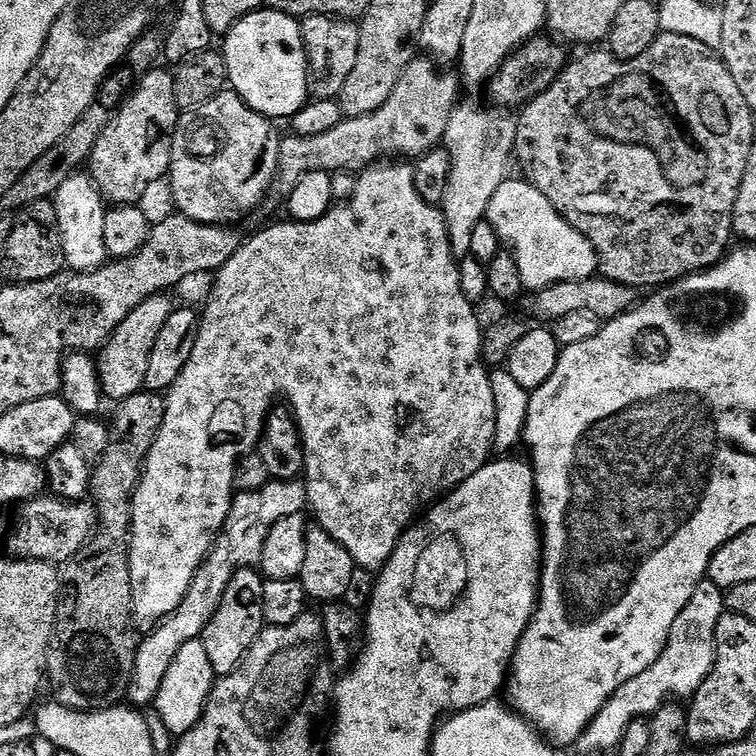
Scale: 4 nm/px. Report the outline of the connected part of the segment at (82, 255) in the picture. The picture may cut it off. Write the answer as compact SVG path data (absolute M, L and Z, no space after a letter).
M84 172L72 175L58 188L52 201L58 210L65 265L71 271L92 272L107 263L109 252L106 248L104 226L108 208L91 175Z

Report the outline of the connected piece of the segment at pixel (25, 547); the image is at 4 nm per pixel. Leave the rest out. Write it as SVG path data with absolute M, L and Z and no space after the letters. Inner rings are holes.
M41 494L19 505L15 512L8 532L7 555L18 560L41 560L63 566L80 553L96 530L96 505L91 502L73 502L53 494Z

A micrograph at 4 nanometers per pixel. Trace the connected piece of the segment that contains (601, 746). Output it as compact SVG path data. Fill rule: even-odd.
M706 578L698 590L694 590L690 602L686 602L686 610L674 618L674 626L670 626L668 640L654 666L638 674L638 678L630 678L626 686L619 688L606 701L602 710L598 710L598 714L589 722L588 729L576 741L575 751L608 752L611 748L612 751L619 749L622 734L626 734L626 726L630 726L630 722L650 718L662 705L684 698L680 696L695 696L716 661L716 631L725 611L725 589L714 586L714 582Z

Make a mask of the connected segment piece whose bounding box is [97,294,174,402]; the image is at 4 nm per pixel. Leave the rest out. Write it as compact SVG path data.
M157 294L152 296L142 306L138 306L116 327L114 333L99 351L97 364L99 366L100 383L105 397L112 402L119 402L132 397L144 388L147 367L150 366L150 353L158 340L162 326L166 326L166 318L174 311L171 295Z

